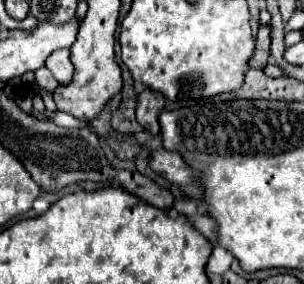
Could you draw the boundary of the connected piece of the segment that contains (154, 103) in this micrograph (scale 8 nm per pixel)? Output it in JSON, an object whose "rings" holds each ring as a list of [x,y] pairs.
{"rings":[[[144,88],[140,94],[138,94],[138,102],[136,102],[136,118],[138,122],[152,134],[158,134],[160,132],[160,124],[158,124],[158,114],[160,110],[164,108],[164,96],[150,90],[150,88]]]}

